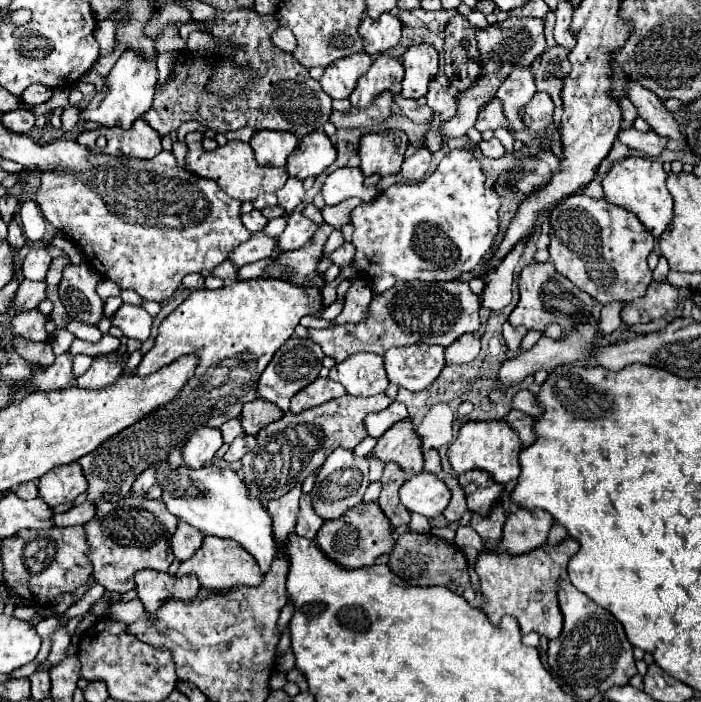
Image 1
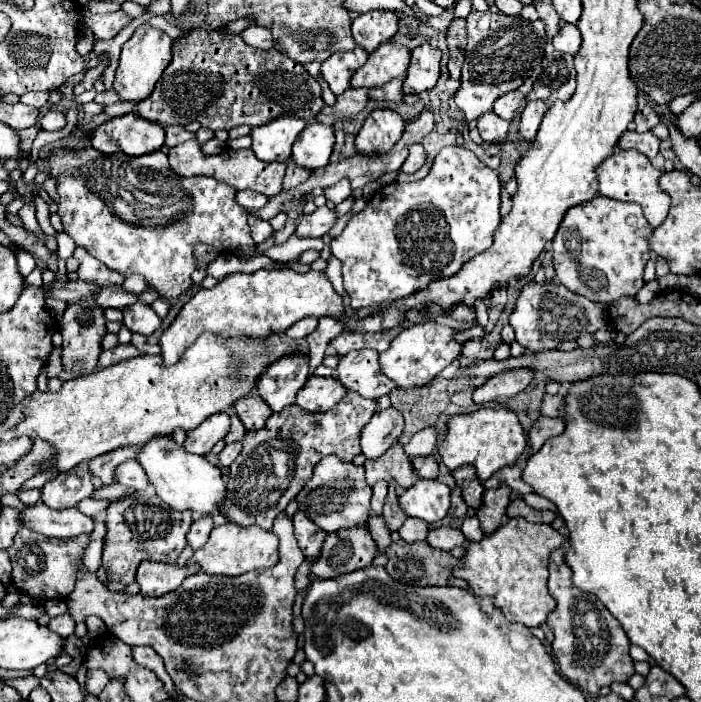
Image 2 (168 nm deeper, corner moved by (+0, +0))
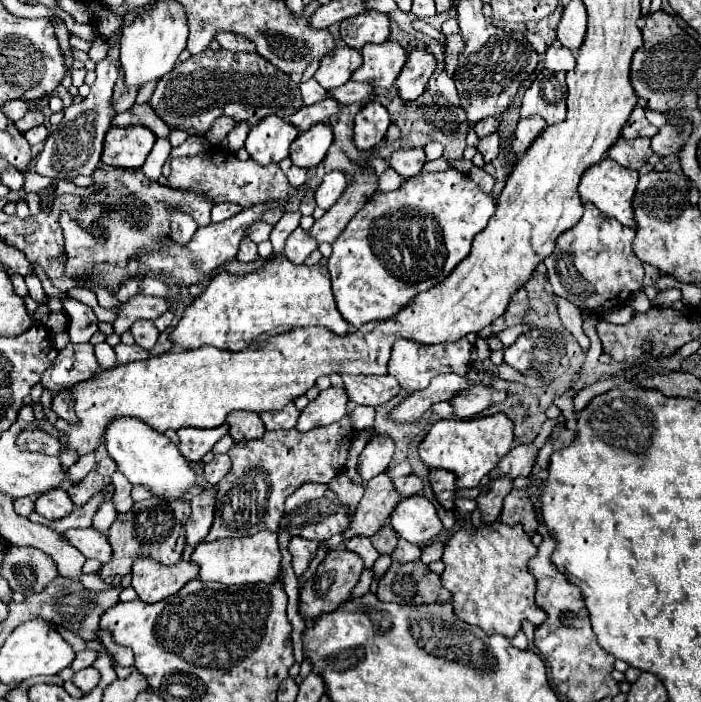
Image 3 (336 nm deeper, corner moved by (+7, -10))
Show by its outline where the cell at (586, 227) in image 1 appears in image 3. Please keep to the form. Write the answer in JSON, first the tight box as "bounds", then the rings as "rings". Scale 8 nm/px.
{"bounds":[543,202,643,314],"rings":[[[585,202],[583,208],[585,214],[579,224],[559,236],[553,254],[547,256],[543,264],[547,266],[547,278],[557,296],[567,298],[581,310],[587,308],[603,314],[611,308],[623,306],[637,290],[641,290],[643,264],[631,248],[635,238],[633,228],[601,214],[593,204]]]}

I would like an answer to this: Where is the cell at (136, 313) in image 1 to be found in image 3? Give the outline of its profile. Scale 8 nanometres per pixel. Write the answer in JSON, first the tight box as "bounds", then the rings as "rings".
{"bounds":[131,320,159,350],"rings":[[[137,320],[137,322],[133,322],[131,332],[133,332],[135,342],[141,348],[147,348],[147,350],[151,350],[155,346],[157,338],[159,338],[159,330],[157,330],[153,320]]]}

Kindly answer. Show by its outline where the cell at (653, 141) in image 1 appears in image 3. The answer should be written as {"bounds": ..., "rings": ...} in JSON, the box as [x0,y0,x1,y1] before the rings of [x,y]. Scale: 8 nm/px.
{"bounds":[607,138,653,170],"rings":[[[619,138],[607,152],[609,158],[613,158],[621,166],[627,166],[633,170],[639,170],[651,154],[653,152],[649,148],[649,138],[635,138],[635,140]]]}

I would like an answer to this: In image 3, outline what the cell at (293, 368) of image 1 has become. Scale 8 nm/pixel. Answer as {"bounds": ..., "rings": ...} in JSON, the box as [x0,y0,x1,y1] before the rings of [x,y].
{"bounds":[261,404,299,430],"rings":[[[287,404],[279,412],[263,412],[261,414],[261,420],[265,422],[267,430],[289,430],[289,428],[295,428],[297,418],[299,418],[299,412],[297,412],[295,404]]]}

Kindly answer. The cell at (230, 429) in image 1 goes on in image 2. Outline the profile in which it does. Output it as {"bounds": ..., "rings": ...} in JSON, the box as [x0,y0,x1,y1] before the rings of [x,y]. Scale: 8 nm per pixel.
{"bounds":[226,410,246,442],"rings":[[[230,410],[228,412],[230,414],[230,420],[232,420],[232,428],[230,428],[230,432],[226,434],[226,442],[236,442],[236,440],[242,440],[244,436],[246,436],[246,428],[244,428],[244,424],[240,422],[240,418],[236,416],[236,412],[234,410]]]}

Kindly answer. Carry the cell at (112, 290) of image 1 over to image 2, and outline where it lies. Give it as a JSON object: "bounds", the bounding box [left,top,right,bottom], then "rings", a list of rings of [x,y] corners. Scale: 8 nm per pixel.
{"bounds":[122,276,146,294],"rings":[[[130,276],[130,278],[124,280],[122,288],[124,288],[126,292],[130,292],[130,294],[140,294],[140,292],[144,292],[146,284],[144,284],[144,278],[142,278],[142,276]]]}

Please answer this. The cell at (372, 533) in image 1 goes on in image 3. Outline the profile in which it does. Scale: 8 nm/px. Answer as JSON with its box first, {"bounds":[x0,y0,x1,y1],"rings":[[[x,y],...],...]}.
{"bounds":[299,550,363,618],"rings":[[[331,550],[327,558],[317,566],[315,576],[311,576],[301,588],[299,588],[299,614],[303,618],[317,618],[325,612],[337,610],[341,602],[347,602],[351,596],[351,590],[359,582],[359,576],[363,572],[363,560],[361,556],[349,552],[349,550]]]}

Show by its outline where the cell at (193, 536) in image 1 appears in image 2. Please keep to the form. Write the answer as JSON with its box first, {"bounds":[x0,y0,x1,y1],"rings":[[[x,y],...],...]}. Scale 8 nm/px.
{"bounds":[188,516,214,550],"rings":[[[202,516],[202,518],[196,518],[188,530],[188,544],[192,546],[192,550],[198,550],[200,546],[206,544],[208,536],[210,536],[210,530],[214,528],[214,522],[210,516]]]}

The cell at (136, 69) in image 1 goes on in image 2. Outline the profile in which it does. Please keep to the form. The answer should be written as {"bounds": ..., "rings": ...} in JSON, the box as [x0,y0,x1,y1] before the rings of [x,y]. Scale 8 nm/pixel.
{"bounds":[112,24,174,104],"rings":[[[142,24],[132,34],[132,38],[122,46],[120,64],[118,64],[118,70],[116,70],[116,78],[112,82],[112,88],[114,88],[114,92],[118,92],[122,102],[140,104],[140,100],[144,100],[148,94],[152,94],[152,88],[160,80],[164,68],[170,64],[172,42],[174,40],[166,32],[154,30],[148,24]]]}

